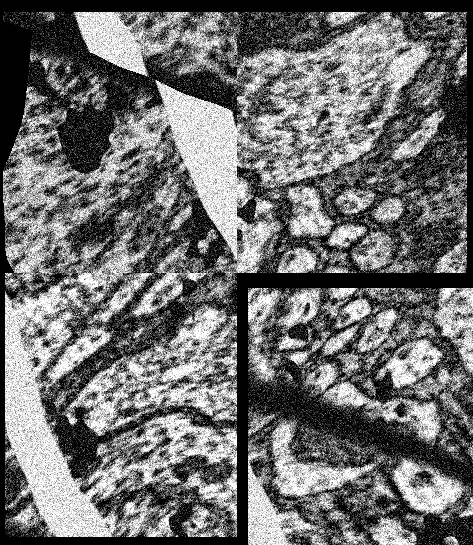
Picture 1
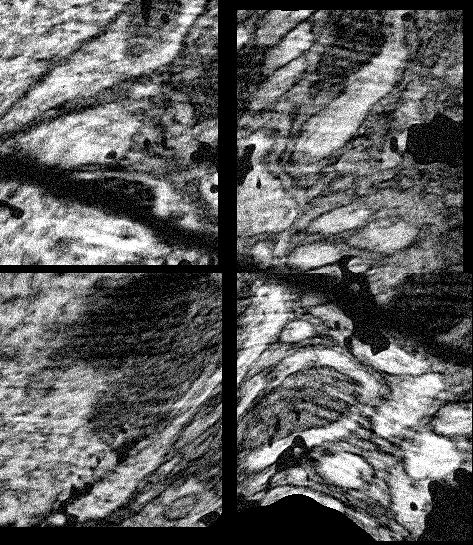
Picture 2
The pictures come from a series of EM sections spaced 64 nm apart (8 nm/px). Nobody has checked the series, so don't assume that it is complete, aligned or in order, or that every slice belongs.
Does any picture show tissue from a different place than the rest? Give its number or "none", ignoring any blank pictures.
none

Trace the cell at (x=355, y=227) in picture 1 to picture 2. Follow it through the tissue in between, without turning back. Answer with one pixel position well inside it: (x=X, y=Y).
(x=303, y=258)

